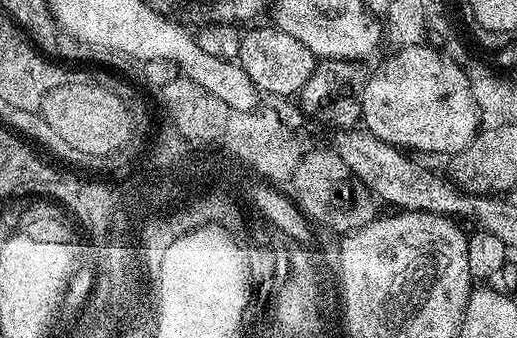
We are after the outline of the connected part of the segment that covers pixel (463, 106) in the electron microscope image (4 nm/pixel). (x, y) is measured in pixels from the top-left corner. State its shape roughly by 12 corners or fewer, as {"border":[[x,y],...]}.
{"border":[[395,49],[363,92],[366,132],[460,153],[481,132],[463,67]]}

